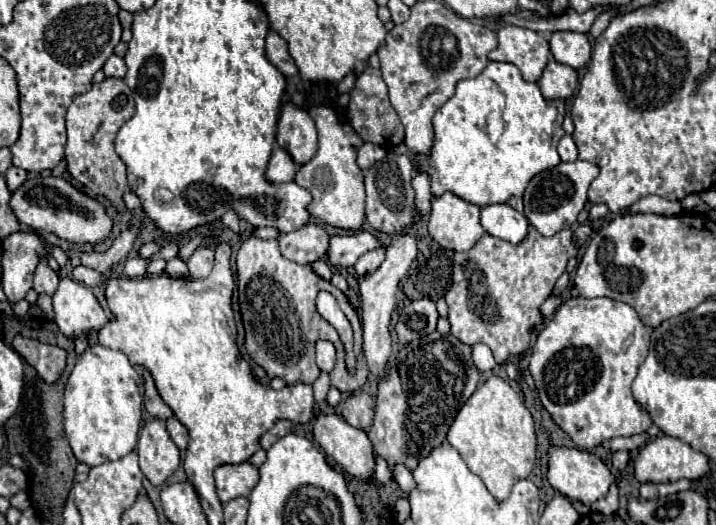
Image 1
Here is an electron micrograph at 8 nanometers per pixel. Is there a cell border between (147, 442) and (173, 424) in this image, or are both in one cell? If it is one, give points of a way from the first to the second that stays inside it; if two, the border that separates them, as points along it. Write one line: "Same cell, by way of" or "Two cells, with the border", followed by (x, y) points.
Two cells, with the border (166, 420), (168, 433), (170, 434), (172, 441), (178, 446), (178, 449), (183, 454)

